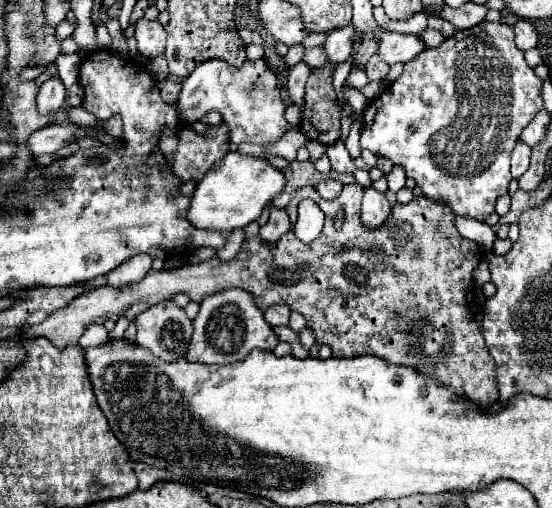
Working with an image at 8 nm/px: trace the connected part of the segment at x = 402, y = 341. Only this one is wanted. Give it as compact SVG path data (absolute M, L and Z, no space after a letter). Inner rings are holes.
M358 183L346 185L340 193L340 197L332 201L320 199L318 191L314 187L304 187L294 193L290 199L286 213L290 217L290 223L296 223L296 209L302 199L312 199L316 205L322 207L326 215L326 225L322 229L322 235L312 241L310 245L302 243L294 231L288 231L284 237L280 237L276 243L260 241L260 237L244 239L242 249L232 261L220 261L210 259L198 265L184 265L178 269L162 269L162 271L148 271L144 279L124 285L124 287L98 287L84 295L80 295L76 301L72 301L68 307L56 311L50 315L44 323L26 327L20 335L22 337L48 337L56 347L68 347L76 345L86 327L92 323L106 323L108 319L118 321L120 317L128 317L130 321L142 313L144 309L174 297L176 293L186 293L192 301L202 301L208 295L220 293L230 287L240 287L254 295L258 307L266 311L272 303L286 303L292 311L298 311L306 317L308 327L314 329L316 341L322 345L328 345L332 349L334 357L360 357L360 355L378 355L380 359L394 363L394 365L406 365L414 367L416 371L436 377L436 381L448 385L458 395L484 405L498 401L498 381L496 381L496 365L490 363L488 347L482 339L482 309L474 301L474 281L472 273L474 267L482 261L482 251L474 241L464 241L460 233L456 233L454 227L454 213L448 209L448 205L436 205L428 197L414 197L408 205L396 203L392 207L388 225L384 229L376 229L376 233L364 233L360 229L360 201L362 201L364 187ZM338 209L344 209L346 219L342 229L334 229L334 213Z

